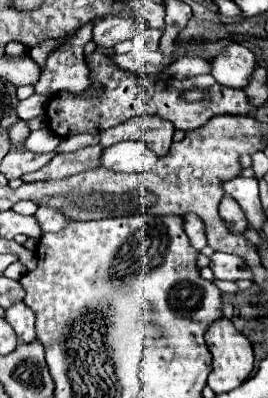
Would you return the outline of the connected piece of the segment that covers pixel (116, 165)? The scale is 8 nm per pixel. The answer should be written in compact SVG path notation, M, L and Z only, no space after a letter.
M118 142L102 154L102 166L116 172L148 172L158 162L154 150L148 150L144 142Z

